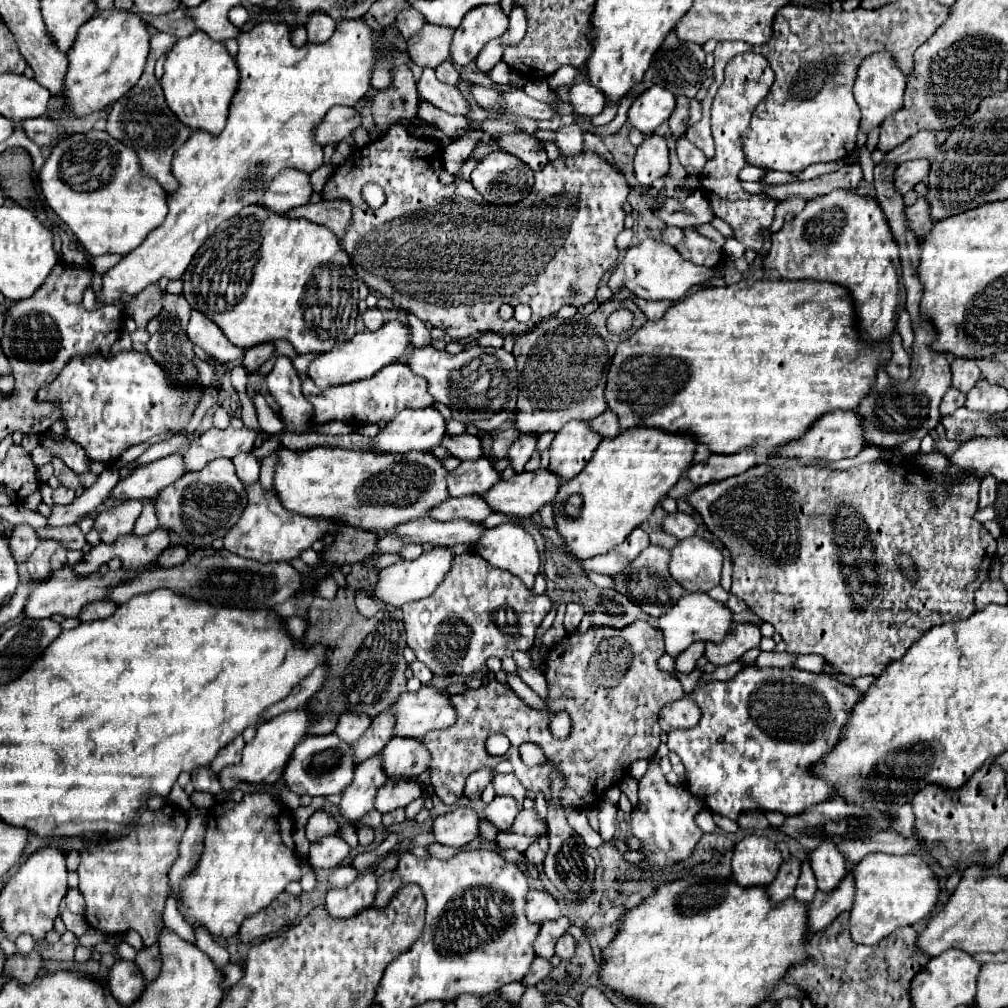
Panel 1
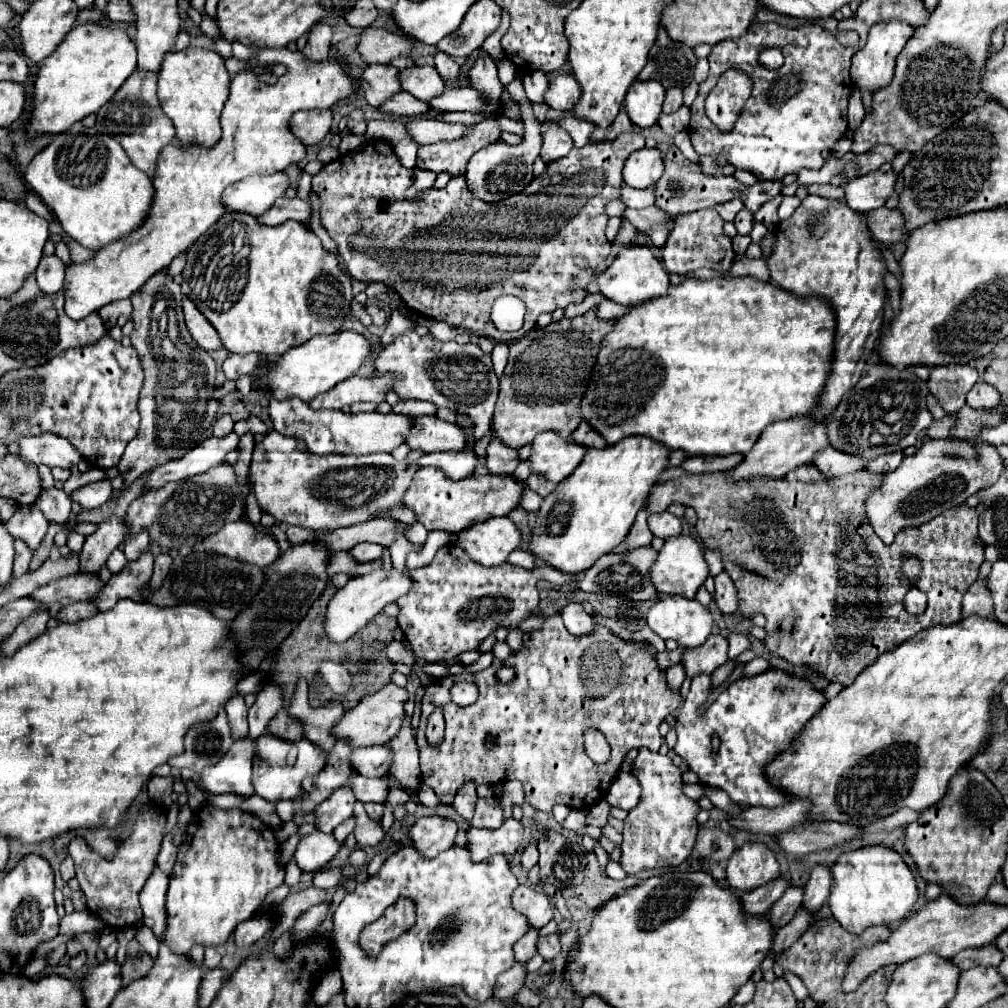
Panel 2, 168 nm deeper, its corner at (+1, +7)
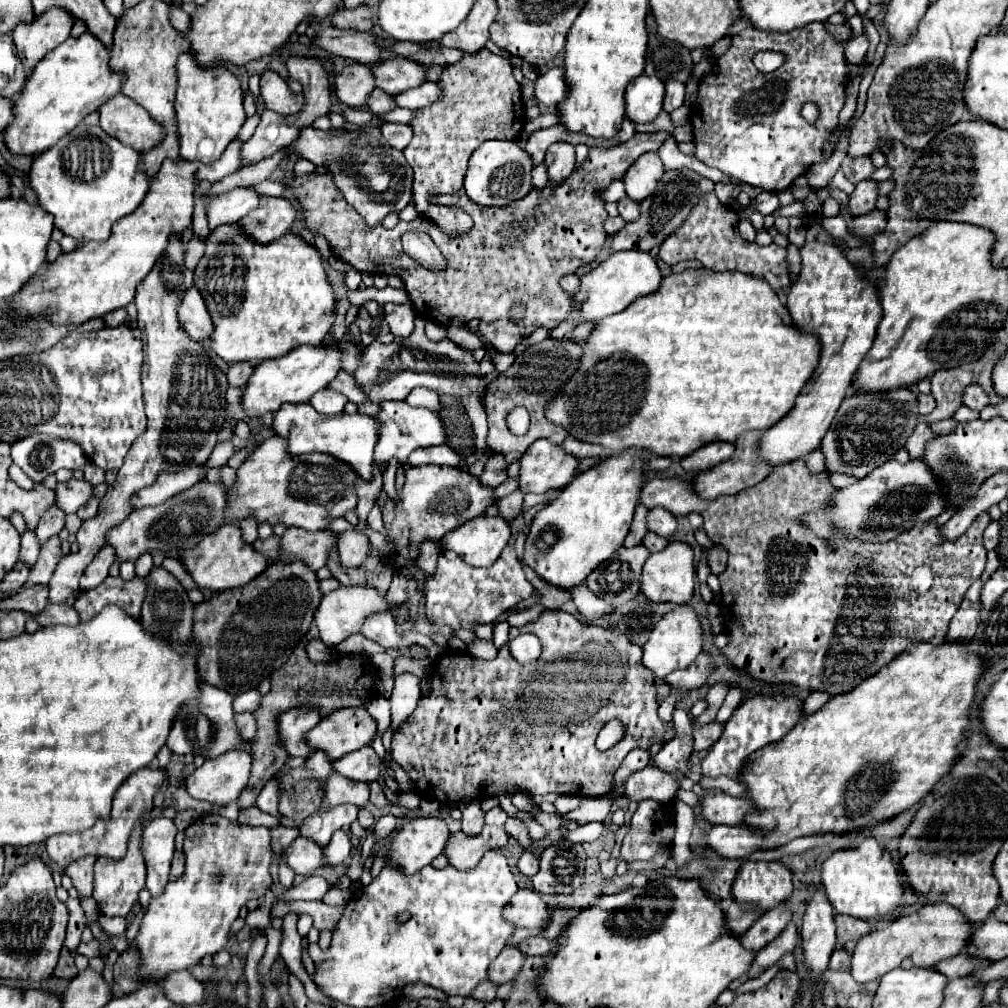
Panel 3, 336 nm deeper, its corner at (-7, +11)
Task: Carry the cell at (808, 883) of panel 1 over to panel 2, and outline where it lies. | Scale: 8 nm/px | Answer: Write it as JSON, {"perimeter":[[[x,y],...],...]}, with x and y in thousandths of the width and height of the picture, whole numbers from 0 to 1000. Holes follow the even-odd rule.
{"perimeter":[[[785,879],[779,883],[779,887],[767,897],[767,901],[763,903],[765,913],[769,915],[771,921],[779,919],[791,905],[791,901],[797,895],[797,879]]]}

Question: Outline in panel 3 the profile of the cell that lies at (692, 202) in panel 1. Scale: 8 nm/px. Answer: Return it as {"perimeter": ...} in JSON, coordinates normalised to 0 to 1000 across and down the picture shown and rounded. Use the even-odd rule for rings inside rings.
{"perimeter":[[[755,190],[755,192],[751,194],[751,198],[747,200],[747,204],[739,206],[737,212],[739,212],[739,216],[745,216],[745,212],[751,208],[751,210],[755,210],[757,214],[761,214],[761,212],[767,212],[773,204],[775,204],[775,202],[773,202],[773,196],[771,196],[769,190]]]}

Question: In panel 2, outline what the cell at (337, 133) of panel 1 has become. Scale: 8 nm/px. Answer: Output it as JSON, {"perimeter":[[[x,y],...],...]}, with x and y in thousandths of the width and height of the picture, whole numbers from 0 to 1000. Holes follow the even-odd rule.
{"perimeter":[[[301,109],[289,117],[289,129],[303,139],[305,145],[320,141],[330,123],[328,109]]]}

